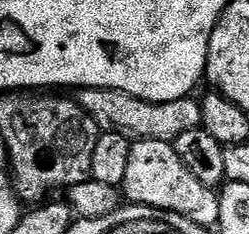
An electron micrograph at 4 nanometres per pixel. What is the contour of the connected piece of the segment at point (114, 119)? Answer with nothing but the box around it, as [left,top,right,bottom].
[77,89,201,142]

